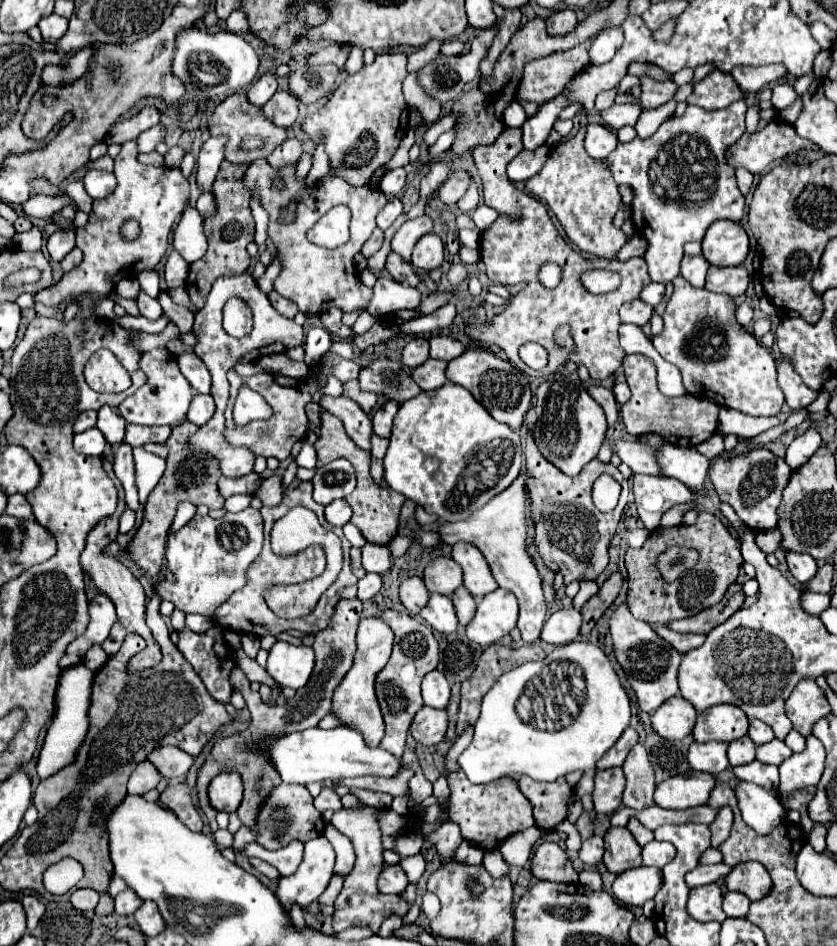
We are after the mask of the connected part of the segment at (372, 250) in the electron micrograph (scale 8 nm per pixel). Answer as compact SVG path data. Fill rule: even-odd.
M375 229L375 231L371 233L371 237L365 241L361 253L363 253L365 257L371 257L371 255L375 255L375 253L379 251L381 243L383 243L383 231L381 231L381 229Z

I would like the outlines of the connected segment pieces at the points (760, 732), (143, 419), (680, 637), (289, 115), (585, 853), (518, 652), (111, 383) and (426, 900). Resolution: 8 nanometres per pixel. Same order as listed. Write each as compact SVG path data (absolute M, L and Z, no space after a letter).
M751 719L751 723L749 723L749 733L747 733L751 739L753 739L753 743L755 745L763 745L763 743L767 743L767 741L771 741L775 735L773 735L773 729L767 725L767 723L763 723L763 721L759 721L759 719Z
M165 347L153 349L153 351L141 355L139 367L147 375L147 381L143 387L139 387L131 397L127 397L119 405L121 417L127 423L137 423L137 425L169 425L169 427L175 427L175 425L183 423L195 391L189 385L189 381L181 375L179 367L177 367L177 357L171 351L167 351Z
M667 625L663 627L657 627L655 629L659 633L659 637L663 637L669 645L673 645L679 653L687 653L699 645L703 645L705 641L705 635L691 635L691 633L677 633L673 629L669 629Z
M277 90L265 103L263 115L281 127L291 127L293 121L297 119L297 105L299 105L297 97L293 97L289 91Z
M591 835L589 839L585 839L581 845L581 851L579 851L579 859L587 867L597 865L603 859L603 837Z
M495 643L491 647L487 647L473 671L473 675L463 681L461 685L461 705L459 705L459 719L457 719L457 733L463 735L467 727L475 725L475 721L479 719L479 707L481 707L481 699L483 695L489 691L489 687L507 671L523 665L523 663L529 663L529 661L541 661L545 657L545 651L541 649L541 645L533 643L533 645L517 645L517 647L505 647L501 643Z
M99 349L97 355L85 365L87 385L99 393L121 393L131 387L131 377L125 367L107 349Z
M427 892L423 896L421 909L424 912L424 914L428 917L428 919L434 919L438 915L440 908L440 901L435 894Z

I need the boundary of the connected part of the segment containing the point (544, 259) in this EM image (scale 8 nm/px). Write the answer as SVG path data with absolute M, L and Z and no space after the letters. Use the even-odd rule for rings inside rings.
M505 127L505 133L499 135L499 139L493 145L477 145L473 149L473 159L483 181L483 201L491 209L499 211L499 219L481 237L481 261L485 263L485 273L493 283L495 281L509 283L509 285L527 283L527 287L519 291L515 297L511 297L505 311L501 315L495 315L495 319L487 327L467 325L465 331L471 335L471 339L499 345L509 357L511 364L528 376L552 375L565 363L565 359L571 359L577 365L585 365L589 369L591 379L607 379L623 365L623 357L625 357L625 351L621 349L619 335L617 335L617 329L621 325L619 307L627 301L637 299L643 287L651 283L645 259L633 257L629 261L615 261L615 259L589 261L581 257L561 237L545 205L539 199L531 197L529 193L517 189L509 181L505 169L521 151L523 151L521 129L511 129L511 127ZM545 263L559 263L561 267L561 283L555 289L545 289L539 281L539 269ZM595 267L613 269L621 273L623 277L621 287L605 295L591 295L589 291L585 291L585 287L579 281L579 275L583 269L595 269ZM563 325L571 329L571 337L575 343L573 351L557 349L555 333ZM527 341L535 341L547 349L548 364L543 370L533 370L521 361L519 347Z

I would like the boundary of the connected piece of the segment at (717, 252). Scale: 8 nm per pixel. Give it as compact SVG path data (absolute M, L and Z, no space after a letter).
M715 221L703 239L703 257L711 265L741 265L749 253L749 237L735 221Z

